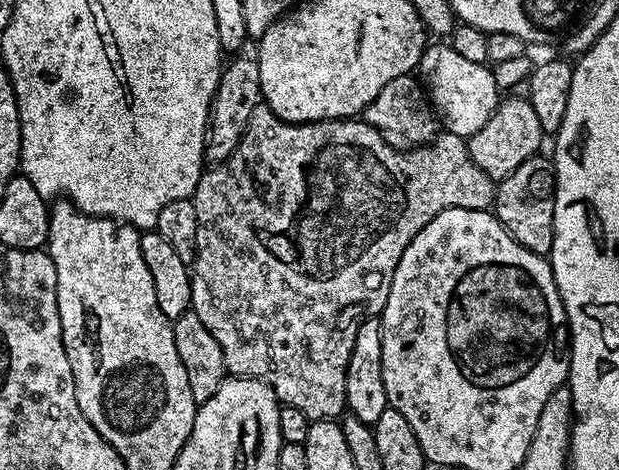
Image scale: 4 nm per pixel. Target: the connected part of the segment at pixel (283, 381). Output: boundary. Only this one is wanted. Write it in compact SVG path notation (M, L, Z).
M261 104L257 108L253 108L253 116L249 120L249 124L245 128L245 132L241 136L241 140L237 144L237 148L224 162L212 165L210 168L204 169L203 175L199 178L199 183L193 195L193 201L197 212L197 236L195 246L195 260L189 266L191 272L191 309L195 315L201 319L201 324L205 324L205 328L209 328L209 332L213 335L213 340L217 340L217 344L221 344L221 356L223 357L223 368L228 375L237 378L256 378L262 382L268 382L273 388L275 397L285 406L292 406L305 412L305 416L312 420L335 420L347 410L347 397L345 396L345 376L349 368L349 356L353 356L353 340L357 340L357 328L361 328L361 324L365 324L365 320L370 318L379 318L383 313L385 304L389 300L389 288L393 280L393 272L397 268L397 264L401 260L401 256L407 253L409 244L413 240L413 236L417 236L417 232L421 232L421 228L425 228L425 224L429 224L429 220L433 220L433 216L437 216L441 212L445 212L449 208L469 208L473 210L491 210L495 205L495 188L496 179L489 177L481 168L477 168L477 164L473 162L473 156L469 156L469 148L467 147L467 139L459 135L451 133L439 132L430 142L414 148L400 148L391 146L383 138L383 133L377 128L373 128L366 120L332 120L329 122L304 122L293 121L286 122L278 118L275 113L269 109L266 104Z

